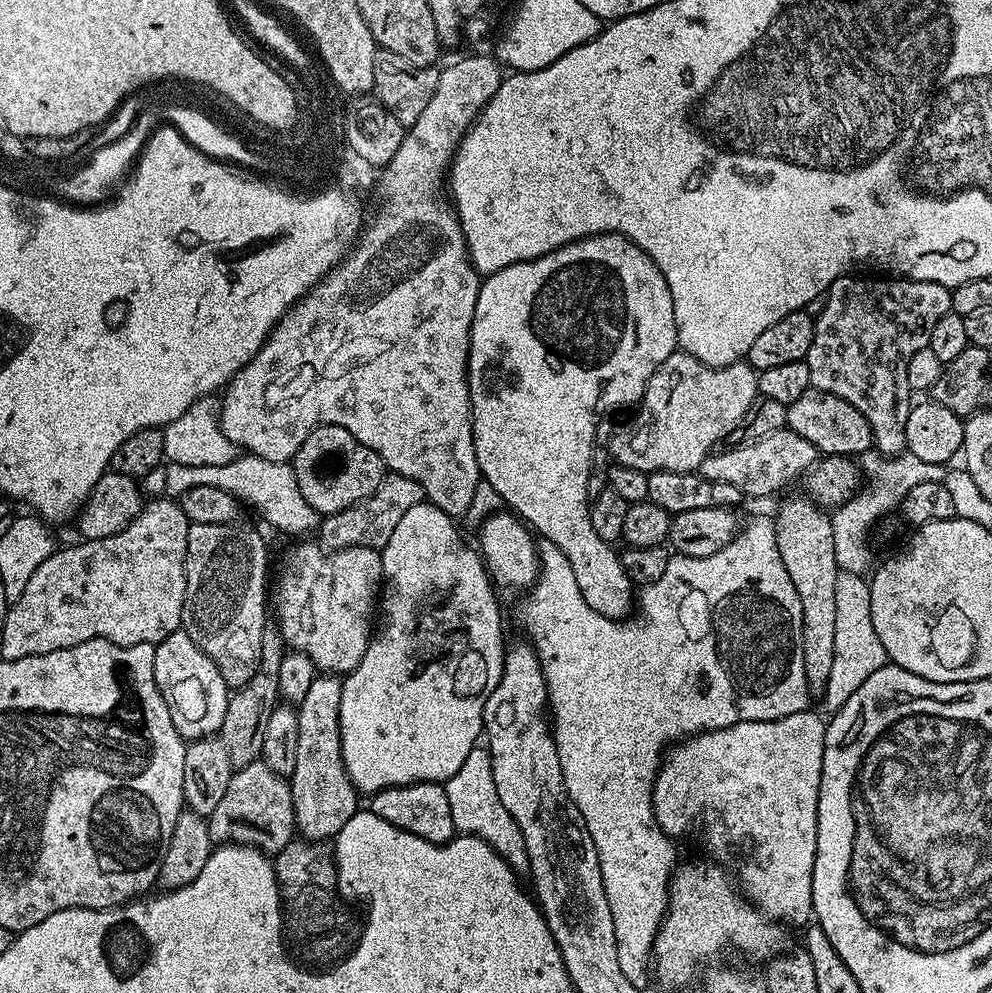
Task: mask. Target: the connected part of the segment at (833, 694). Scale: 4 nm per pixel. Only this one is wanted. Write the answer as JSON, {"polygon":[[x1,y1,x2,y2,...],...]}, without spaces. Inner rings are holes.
{"polygon":[[838,599,838,626,834,630,833,669,830,670,829,681,822,697,825,713,835,714,845,704,846,698,850,698,850,694,854,694,854,690,858,690,858,686,862,686,862,682,866,682,866,678,874,674,874,670,884,667,885,660,872,660,872,654,878,654,883,649,882,642,874,630,874,622,870,618,868,599]]}

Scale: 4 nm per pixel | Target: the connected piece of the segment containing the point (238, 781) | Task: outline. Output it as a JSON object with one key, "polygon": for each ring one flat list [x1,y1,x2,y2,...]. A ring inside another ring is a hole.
{"polygon":[[263,759,237,768,226,794,222,794,222,802,214,806,214,814,207,817,207,822,213,841,245,844,265,854,280,852,297,835,292,785,285,777,276,776]]}

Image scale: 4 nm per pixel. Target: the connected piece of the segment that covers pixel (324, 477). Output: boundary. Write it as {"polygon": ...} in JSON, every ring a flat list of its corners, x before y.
{"polygon":[[319,424,308,435,306,442,298,446,296,457,290,463,298,478,298,490,302,490,302,498,306,498,306,502,310,502,310,506,314,506,314,510,318,510,321,517,333,516,335,512,341,512,354,506,359,500,365,500,370,494,374,494,374,490,378,490,386,475,384,463,377,452,362,446,362,442,358,442,358,438,350,434,350,430,333,424]]}

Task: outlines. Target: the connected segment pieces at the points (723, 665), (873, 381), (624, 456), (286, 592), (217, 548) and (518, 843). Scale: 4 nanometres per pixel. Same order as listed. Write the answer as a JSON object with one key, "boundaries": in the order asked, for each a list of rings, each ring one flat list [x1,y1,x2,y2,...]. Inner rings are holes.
{"boundaries":[[[760,516,757,520,750,521,749,524,745,523,742,530,737,532,736,537,725,548,718,550,718,554,710,554,710,558,690,558,689,556,673,555,666,566,666,574,662,574,662,578,658,578,658,582,643,585,641,592,644,593,641,596,639,593,638,596,638,612,640,608,640,617,637,620,632,620,633,618,611,620,602,614,598,614,598,610,590,610,590,606,586,606,586,602,578,590,578,582,574,578,572,564,566,562,566,554,562,554,562,550,559,549,552,556,552,564,540,564,540,574,537,576,535,584,527,589,525,596,528,597,525,598,524,605,520,608,520,624,524,627,525,634,528,635,525,636,527,643,531,644,532,648,536,651,536,657,542,666,544,681,548,683,550,727,552,729,552,737,556,739,556,749,558,750,558,758,562,766,564,785,570,794,570,798,578,806,578,810,586,822,586,830,590,830,590,838,594,838,594,850,598,850,598,866,602,870,602,886,606,886,606,898,610,902,610,915,614,918,614,938,618,942,618,962,623,964,625,969,628,970,632,970,635,964,647,965,649,963,652,947,654,946,654,938,658,934,660,923,664,921,664,911,668,909,668,886,672,878,674,865,677,863,676,852,672,849,673,841,658,826,656,815,654,814,654,806,652,805,652,787,656,781,656,771,660,768,660,762,666,749,673,742,679,742,689,736,696,736,699,732,713,732,719,728,729,728,743,720,746,722,762,722,763,720,786,718,790,714,798,714,805,711,809,707,808,700,810,701,808,683,806,682,806,666,802,658,802,602,798,602,798,594,794,590,794,582,790,582,790,574,786,574,786,566,782,566,782,558,778,554,778,542,776,541,776,526,769,517,767,520,766,517]],[[845,274,829,286,826,293,826,307,823,308,822,314,815,317,816,325,814,326,814,342,810,342,808,351,808,365,810,366,810,382,813,388,834,394,838,398,846,398,850,406,855,406,857,410,862,410,866,422,870,422,872,431,872,443,874,448,883,456,897,456,905,451,904,443,906,442,906,418,908,411,912,409,914,403,914,394,906,382,906,366,910,366,910,358,918,354,918,350,927,348,930,342,930,333,934,331,934,326,938,318,942,318,948,312,952,311,952,294,951,291,941,284,934,282,922,282,921,280,906,280,903,278,876,278,880,280,863,280,860,274]],[[677,350,654,370,650,382,644,391,644,397,635,409,636,417,629,422,628,428,620,428,612,436,612,441,606,444,611,459,622,466,630,466,630,470,657,472,694,472,700,463,712,453,716,444,727,441,728,433,742,422,742,414,750,410,750,406,758,399,758,373,751,364,737,362,728,364,725,368,711,368,689,352]],[[296,542,292,549,288,552,288,557,284,560,284,569,280,572,280,577,275,577,274,592,276,588,276,621,275,627,278,629,281,638,289,649,304,652,317,669,324,674,347,674,353,672,358,666,358,662,362,662,362,654,366,654,368,649,368,641,374,635,374,620,372,624,372,611,375,613,378,608,378,597,382,592,384,583,384,567,380,561,381,553,374,548,337,548,335,550,325,550,320,547,319,543,300,544,304,542]],[[236,522,218,525,191,525,188,529,186,562,184,563,184,569,186,570,186,594,184,595,182,631,190,634,190,638,194,638,194,642,202,650,202,654,206,654,206,658,210,658,210,662,214,662,214,666,218,666,222,678,228,683,229,689,232,690,246,686,246,682,250,682,250,678,254,676,254,670,258,670,258,658,262,650,262,634,266,627,266,621,264,621,264,591,267,588,269,591,270,588,270,576,268,580,268,548,264,545,263,538,254,529,239,528,238,525,239,523]],[[477,746,466,754,466,762,458,766,458,771,449,780,443,781,446,798,450,801,450,818,454,818,457,833,465,836,482,838,492,849,510,865,517,874,528,872,528,855,526,842,522,838,522,830,514,818,510,818,510,810,502,806,502,798,498,798,498,790,494,786,494,770,487,747]]]}

